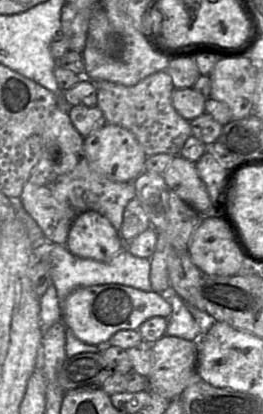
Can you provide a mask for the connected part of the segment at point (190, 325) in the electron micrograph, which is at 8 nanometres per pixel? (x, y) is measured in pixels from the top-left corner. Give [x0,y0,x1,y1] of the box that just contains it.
[164,295,202,342]

